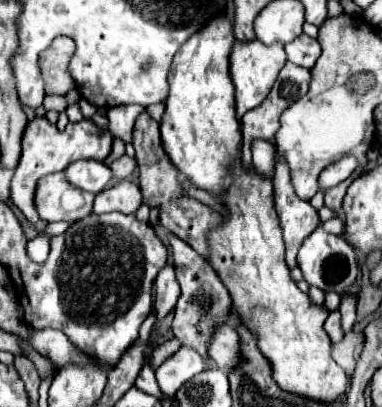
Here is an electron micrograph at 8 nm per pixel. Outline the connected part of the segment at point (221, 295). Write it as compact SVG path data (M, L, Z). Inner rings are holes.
M168 233L168 243L172 251L172 265L176 269L176 279L182 289L174 309L172 331L182 341L184 347L198 349L198 353L206 355L206 339L210 335L210 327L214 327L214 323L230 319L230 305L232 305L230 293L224 287L218 273L210 267L210 263L206 263L186 241Z

